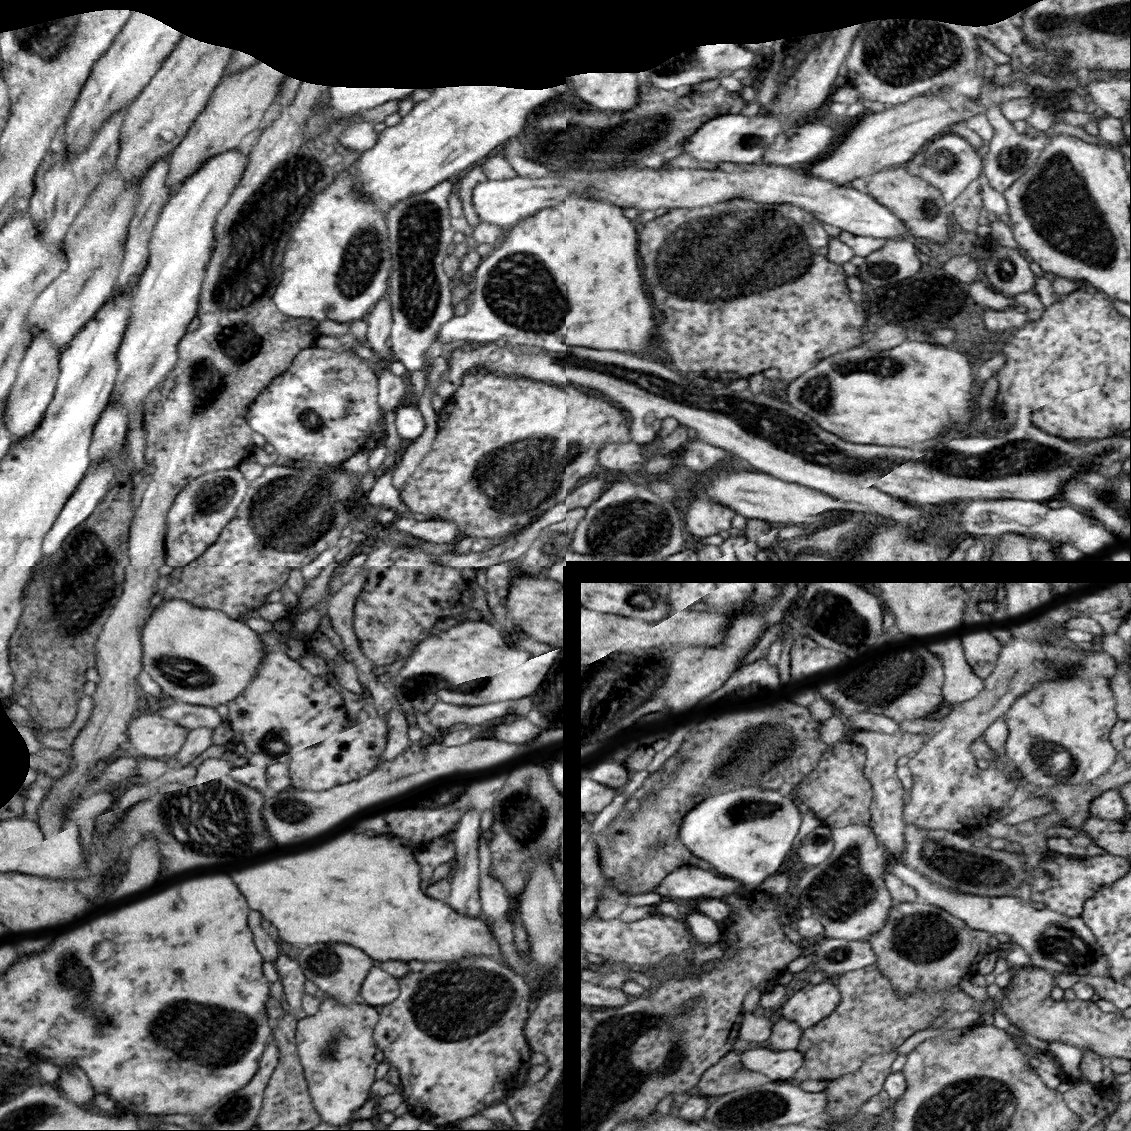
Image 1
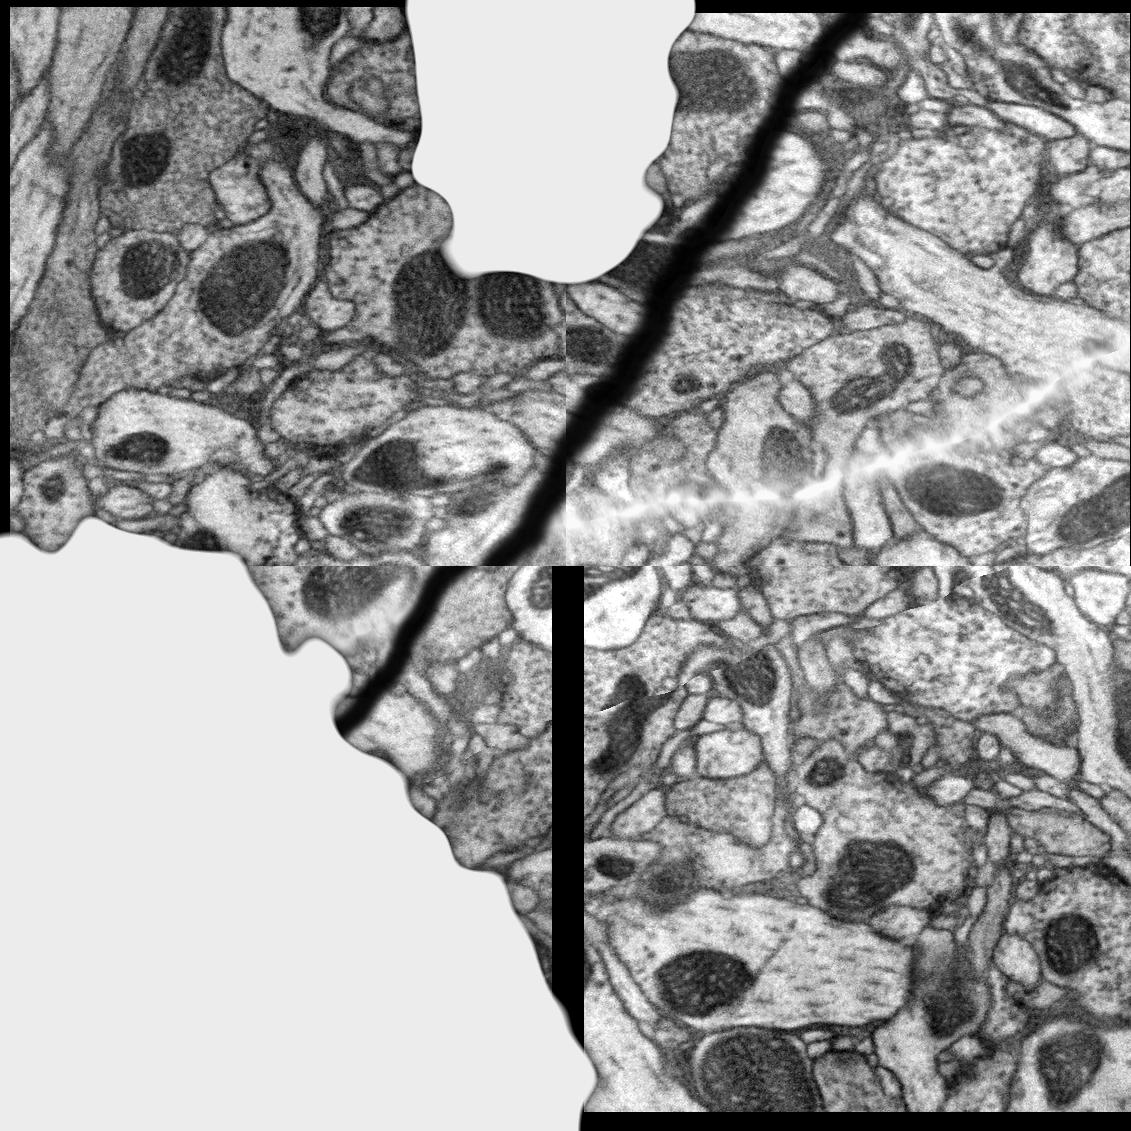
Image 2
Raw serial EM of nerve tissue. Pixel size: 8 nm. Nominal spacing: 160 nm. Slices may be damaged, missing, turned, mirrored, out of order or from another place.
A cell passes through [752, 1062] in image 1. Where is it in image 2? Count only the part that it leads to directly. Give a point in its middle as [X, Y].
[640, 818]

